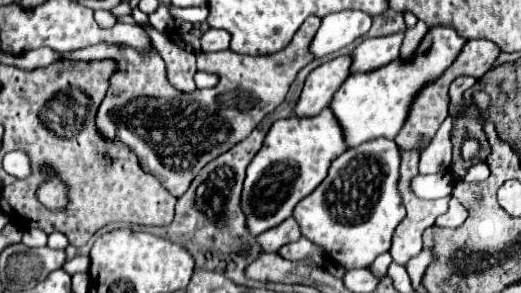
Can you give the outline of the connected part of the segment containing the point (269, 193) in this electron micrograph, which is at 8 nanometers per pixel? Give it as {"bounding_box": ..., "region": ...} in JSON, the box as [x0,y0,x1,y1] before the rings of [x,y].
{"bounding_box":[241,108,347,234],"region":[[[331,108],[313,118],[291,116],[277,120],[265,136],[261,150],[249,164],[243,184],[241,208],[247,216],[251,234],[263,234],[265,230],[287,220],[293,214],[295,204],[309,196],[315,186],[325,180],[331,162],[345,150],[347,146],[343,130],[335,114],[331,114]]]}

